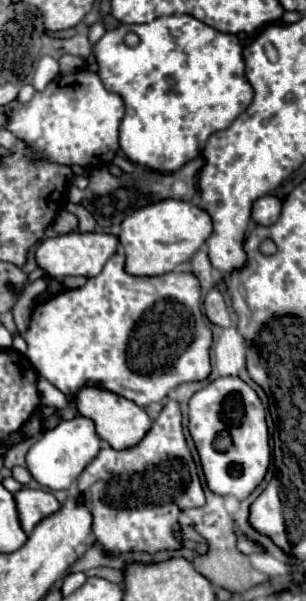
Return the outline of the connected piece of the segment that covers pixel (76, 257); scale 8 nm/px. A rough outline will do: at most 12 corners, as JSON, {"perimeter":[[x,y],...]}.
{"perimeter":[[113,234],[43,240],[35,260],[53,278],[91,278],[117,248]]}

